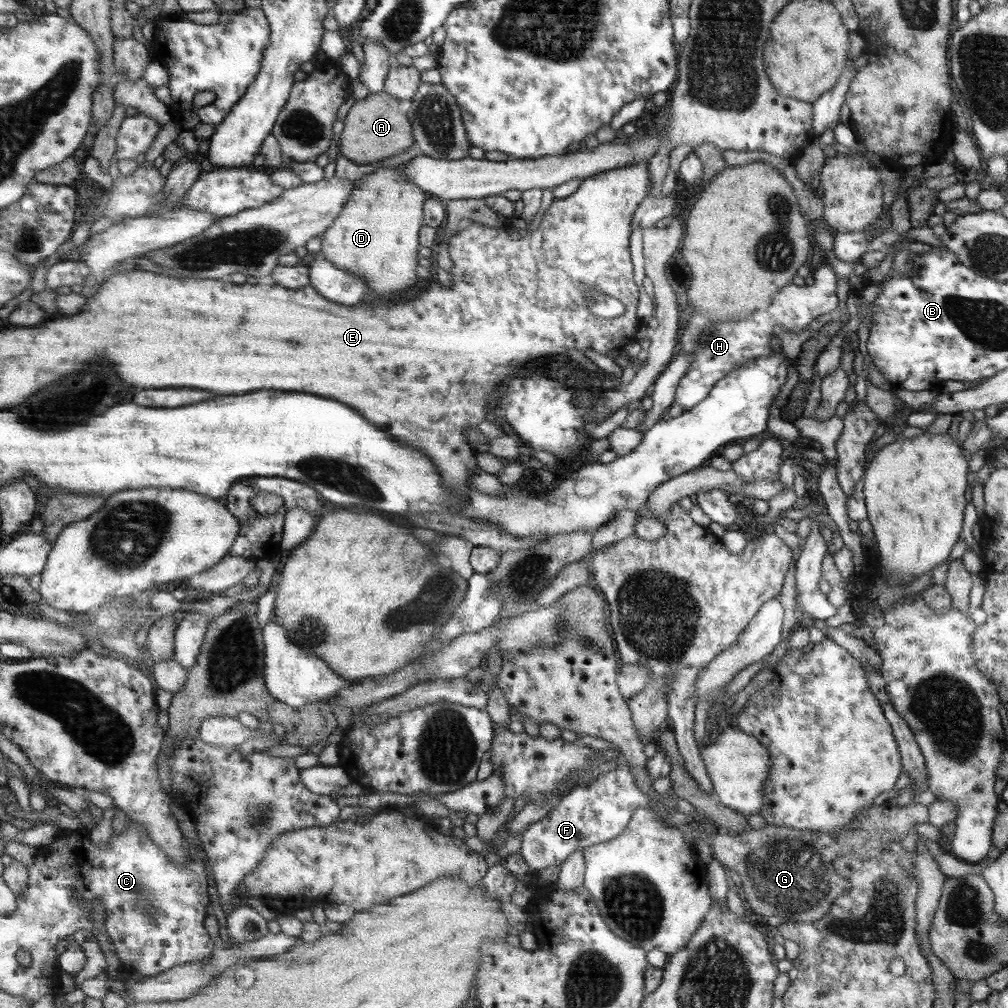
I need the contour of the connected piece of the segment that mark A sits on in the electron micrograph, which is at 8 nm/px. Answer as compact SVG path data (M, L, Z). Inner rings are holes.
M383 91L355 101L344 120L341 139L341 153L359 165L398 156L415 146L410 118L400 111L400 101Z

